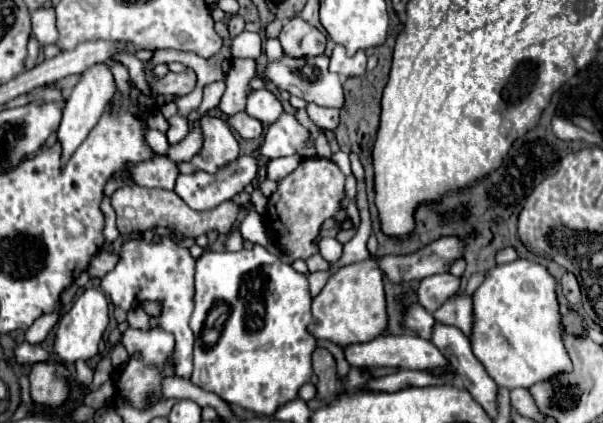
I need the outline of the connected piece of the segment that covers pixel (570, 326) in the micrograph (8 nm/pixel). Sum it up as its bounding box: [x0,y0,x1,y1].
[563,310,585,334]

